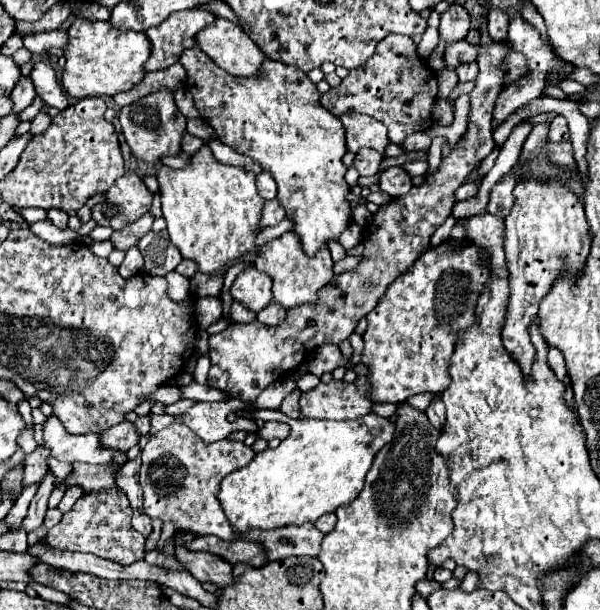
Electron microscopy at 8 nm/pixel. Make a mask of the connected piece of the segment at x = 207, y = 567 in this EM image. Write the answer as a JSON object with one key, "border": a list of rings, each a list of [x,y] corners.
{"border":[[[176,541],[176,555],[174,555],[200,583],[214,583],[218,589],[224,589],[234,583],[232,577],[232,565],[224,561],[218,555],[212,553],[198,553],[198,551],[186,551]]]}

